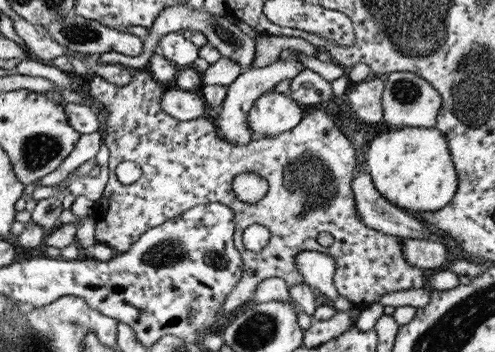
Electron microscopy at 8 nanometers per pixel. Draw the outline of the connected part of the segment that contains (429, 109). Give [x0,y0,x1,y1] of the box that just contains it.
[382,71,441,127]

